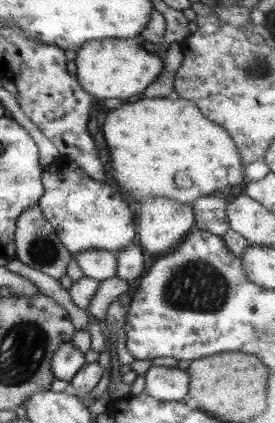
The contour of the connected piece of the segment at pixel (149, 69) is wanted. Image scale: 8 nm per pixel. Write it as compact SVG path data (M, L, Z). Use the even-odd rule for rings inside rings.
M142 36L137 38L114 38L92 40L82 44L75 59L77 79L80 86L95 99L121 98L144 92L147 86L158 79L163 68L163 54L153 54L140 45L146 41Z

